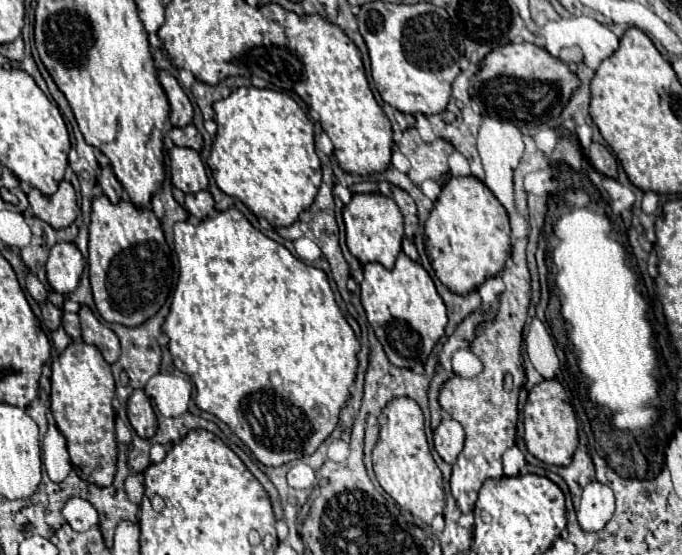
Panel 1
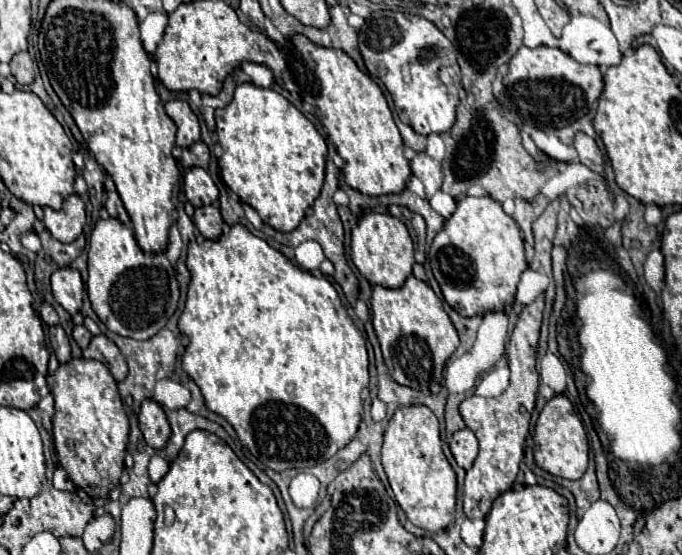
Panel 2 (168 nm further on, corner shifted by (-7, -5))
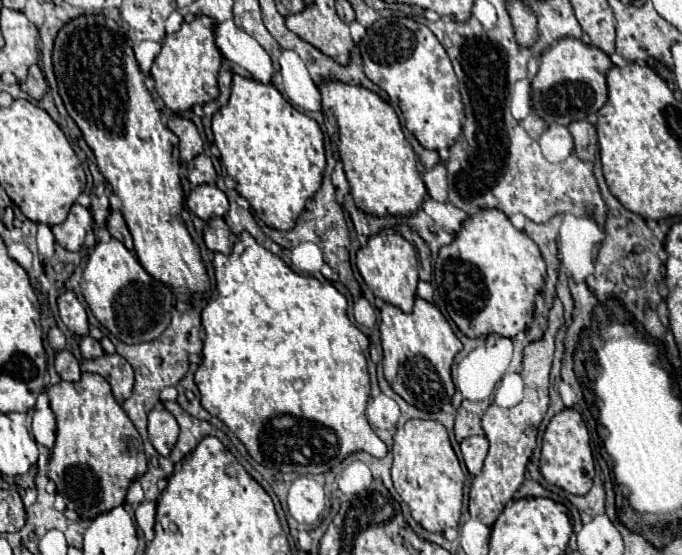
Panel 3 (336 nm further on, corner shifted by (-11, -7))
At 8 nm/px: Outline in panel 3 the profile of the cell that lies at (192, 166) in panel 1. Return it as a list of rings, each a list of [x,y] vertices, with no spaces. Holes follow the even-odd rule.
[[[200,184],[188,196],[188,208],[202,220],[224,216],[228,212],[228,198],[214,184]]]

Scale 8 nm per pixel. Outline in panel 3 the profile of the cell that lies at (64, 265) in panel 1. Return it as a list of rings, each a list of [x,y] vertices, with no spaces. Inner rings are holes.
[[[64,288],[64,292],[58,296],[58,310],[62,322],[78,336],[88,334],[88,320],[86,320],[86,310],[84,304],[78,300],[74,290]]]

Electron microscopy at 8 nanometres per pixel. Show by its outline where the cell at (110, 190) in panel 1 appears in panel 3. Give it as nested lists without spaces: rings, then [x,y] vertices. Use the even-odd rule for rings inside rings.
[[[112,210],[110,216],[108,216],[108,230],[114,238],[122,240],[128,248],[132,248],[132,236],[130,236],[130,230],[126,226],[126,220],[124,216],[120,214],[120,210]]]

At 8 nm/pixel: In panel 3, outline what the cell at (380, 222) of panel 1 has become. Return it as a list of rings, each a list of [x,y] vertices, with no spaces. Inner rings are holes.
[[[386,228],[380,230],[378,234],[372,234],[368,238],[368,244],[358,250],[356,266],[364,282],[374,292],[374,296],[398,306],[404,312],[412,310],[418,284],[418,258],[416,258],[416,248],[400,232]]]

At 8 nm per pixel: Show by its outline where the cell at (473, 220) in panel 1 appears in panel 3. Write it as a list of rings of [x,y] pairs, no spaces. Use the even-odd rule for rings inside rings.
[[[486,208],[472,216],[468,216],[454,240],[440,248],[438,260],[434,264],[434,282],[442,300],[446,302],[446,310],[456,326],[470,338],[486,336],[486,334],[500,334],[514,338],[516,332],[524,330],[526,316],[534,312],[536,294],[544,288],[544,274],[546,264],[538,246],[520,230],[512,226],[508,216],[502,210]]]

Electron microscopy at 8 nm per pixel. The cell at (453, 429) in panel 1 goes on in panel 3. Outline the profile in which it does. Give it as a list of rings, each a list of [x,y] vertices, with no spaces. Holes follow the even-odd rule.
[[[468,436],[460,442],[460,452],[464,458],[464,464],[472,476],[480,474],[482,462],[488,454],[488,440],[486,436]]]

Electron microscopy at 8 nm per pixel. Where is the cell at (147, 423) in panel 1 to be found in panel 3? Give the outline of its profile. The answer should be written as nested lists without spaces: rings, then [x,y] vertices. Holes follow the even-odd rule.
[[[164,406],[152,408],[152,412],[148,414],[148,434],[150,434],[152,446],[162,456],[170,456],[170,452],[178,440],[178,432],[180,432],[180,428],[178,428],[176,418]]]

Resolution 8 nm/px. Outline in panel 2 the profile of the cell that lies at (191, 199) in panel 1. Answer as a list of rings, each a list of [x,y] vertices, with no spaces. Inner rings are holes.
[[[216,206],[198,208],[194,214],[194,224],[206,240],[216,240],[224,230],[224,220],[222,220],[220,210]]]

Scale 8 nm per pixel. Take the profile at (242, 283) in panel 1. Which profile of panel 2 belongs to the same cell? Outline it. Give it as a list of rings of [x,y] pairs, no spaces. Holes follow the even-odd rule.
[[[234,224],[218,240],[192,242],[188,248],[188,268],[192,272],[192,282],[188,288],[186,308],[178,320],[180,332],[190,338],[190,344],[186,346],[186,354],[182,358],[182,368],[202,390],[208,410],[220,414],[228,424],[232,424],[238,434],[238,440],[252,452],[252,456],[256,456],[264,466],[276,472],[284,472],[290,468],[312,468],[332,458],[356,436],[358,426],[362,422],[362,392],[368,386],[366,340],[344,310],[336,288],[326,278],[316,278],[310,272],[300,270],[298,266],[292,266],[292,262],[284,254],[268,246],[266,240],[254,236],[244,224]]]

